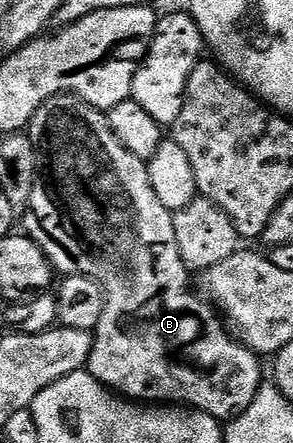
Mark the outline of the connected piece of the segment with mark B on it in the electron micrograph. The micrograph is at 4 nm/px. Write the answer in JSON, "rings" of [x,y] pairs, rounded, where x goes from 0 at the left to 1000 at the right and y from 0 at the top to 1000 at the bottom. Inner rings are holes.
{"rings":[[[184,217],[157,226],[106,269],[99,305],[119,318],[119,336],[133,343],[133,400],[113,420],[99,472],[102,485],[119,485],[119,497],[96,501],[85,515],[89,530],[102,533],[113,546],[126,546],[126,555],[140,555],[191,616],[215,623],[300,623],[328,632],[352,657],[352,707],[345,727],[317,752],[324,779],[304,815],[311,849],[345,860],[382,885],[451,907],[539,907],[556,916],[669,921],[676,930],[713,935],[751,953],[795,948],[805,939],[836,935],[836,926],[850,926],[850,907],[877,898],[877,880],[904,862],[898,831],[884,824],[887,806],[792,756],[765,716],[689,666],[679,670],[652,661],[655,616],[618,582],[618,564],[604,564],[604,537],[590,519],[597,490],[587,479],[563,474],[563,465],[549,465],[536,438],[522,438],[495,363],[440,348],[440,339],[427,339],[427,330],[399,321],[362,260],[341,246],[304,239],[273,217]]]}

